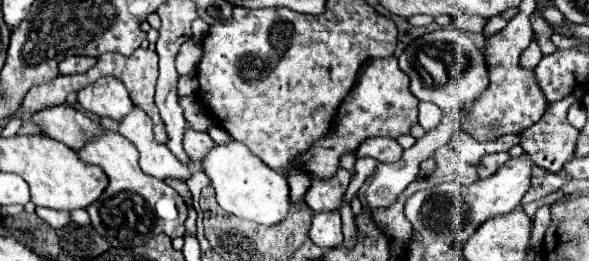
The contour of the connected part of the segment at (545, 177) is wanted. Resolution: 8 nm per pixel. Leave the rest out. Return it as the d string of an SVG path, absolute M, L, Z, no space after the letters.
M534 166L534 170L532 170L532 186L524 196L524 202L528 204L528 202L534 202L538 198L548 196L550 192L556 192L558 188L562 188L562 184L566 180L568 178L564 174L554 174L554 172L548 172L544 168Z

